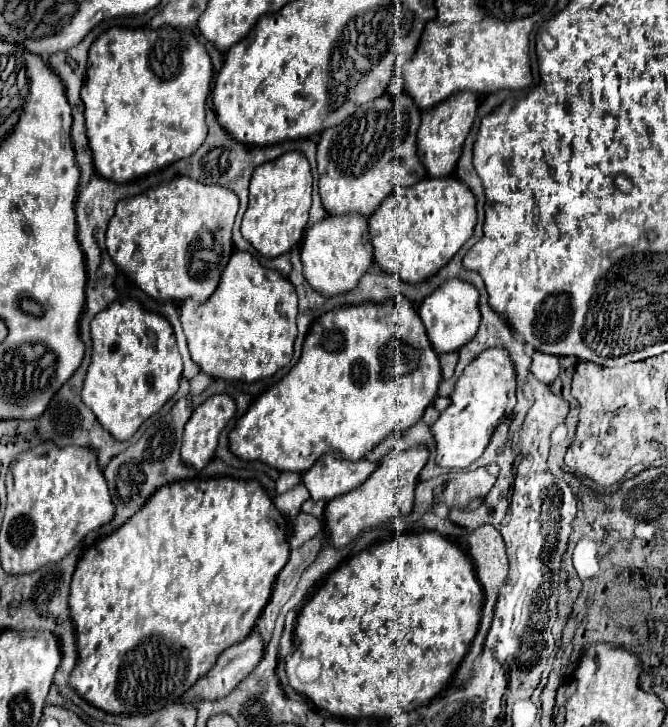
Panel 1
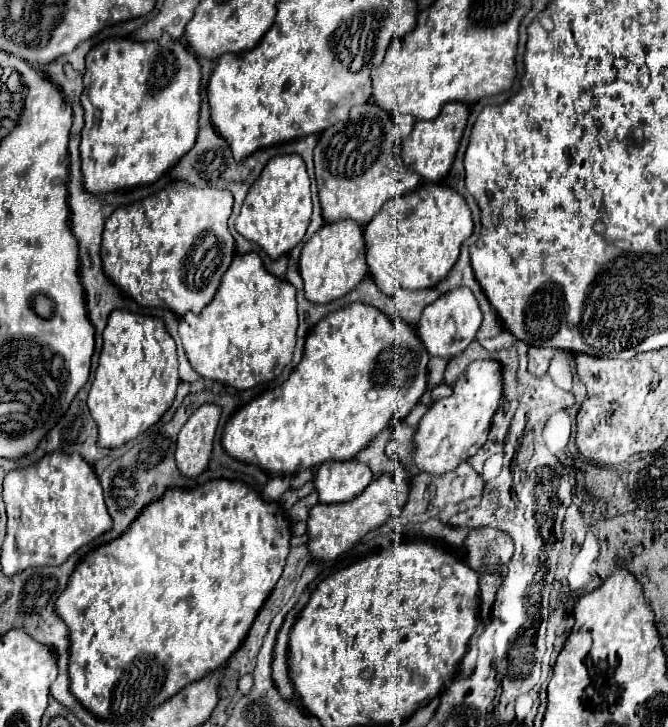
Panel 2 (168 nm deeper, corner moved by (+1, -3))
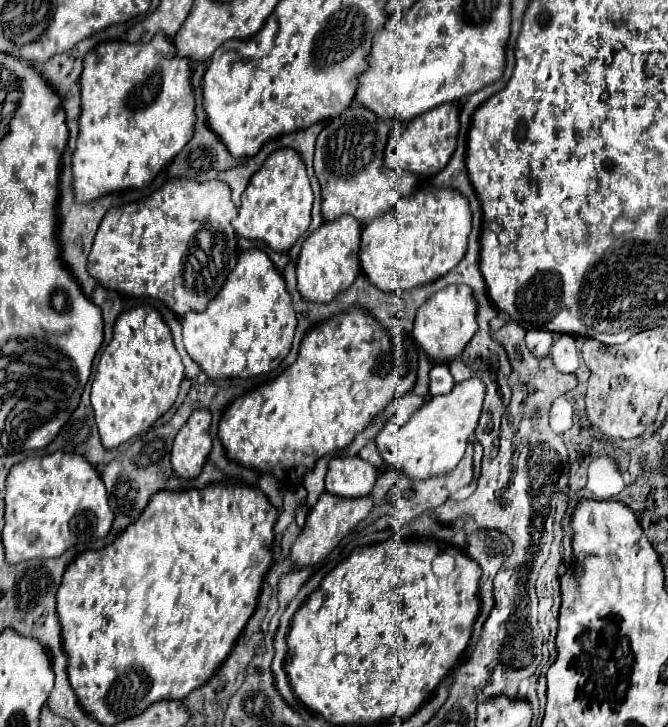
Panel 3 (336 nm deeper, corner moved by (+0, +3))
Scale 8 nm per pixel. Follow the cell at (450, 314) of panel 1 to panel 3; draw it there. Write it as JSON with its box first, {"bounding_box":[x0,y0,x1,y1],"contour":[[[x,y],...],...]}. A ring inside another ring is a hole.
{"bounding_box":[414,284,478,364],"contour":[[[452,284],[442,290],[438,290],[434,296],[430,296],[416,314],[414,320],[414,340],[424,348],[424,352],[440,364],[450,362],[452,358],[460,356],[466,348],[466,344],[474,338],[478,324],[476,324],[478,304],[474,296],[470,294],[470,286],[466,284]]]}

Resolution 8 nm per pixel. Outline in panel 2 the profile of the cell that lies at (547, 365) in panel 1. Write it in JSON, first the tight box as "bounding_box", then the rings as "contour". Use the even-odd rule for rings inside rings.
{"bounding_box":[529,346,553,376],"contour":[[[531,346],[529,348],[529,372],[533,376],[543,376],[549,368],[549,360],[553,358],[553,350],[551,348],[537,348]]]}

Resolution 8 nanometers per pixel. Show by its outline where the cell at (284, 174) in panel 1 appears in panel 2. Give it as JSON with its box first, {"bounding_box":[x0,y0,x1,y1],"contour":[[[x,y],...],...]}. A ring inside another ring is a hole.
{"bounding_box":[235,154,311,260],"contour":[[[283,154],[269,160],[261,176],[249,188],[249,194],[241,206],[241,214],[235,220],[235,228],[249,242],[259,244],[273,260],[295,248],[309,226],[311,218],[311,190],[305,162],[297,154]]]}

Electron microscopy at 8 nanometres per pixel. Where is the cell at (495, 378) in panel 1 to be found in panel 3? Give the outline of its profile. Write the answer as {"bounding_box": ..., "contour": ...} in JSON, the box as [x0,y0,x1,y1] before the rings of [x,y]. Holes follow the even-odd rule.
{"bounding_box":[376,378,486,480],"contour":[[[478,378],[458,382],[454,384],[450,394],[432,396],[432,400],[426,402],[404,426],[390,428],[390,424],[386,424],[384,430],[376,436],[380,456],[388,464],[400,468],[408,478],[416,480],[454,470],[454,466],[462,460],[468,440],[478,426],[486,396],[484,388],[484,382]]]}

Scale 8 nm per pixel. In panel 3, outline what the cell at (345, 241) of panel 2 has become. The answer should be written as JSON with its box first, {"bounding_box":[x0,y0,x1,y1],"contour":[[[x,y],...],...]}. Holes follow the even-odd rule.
{"bounding_box":[296,216,362,302],"contour":[[[340,216],[334,222],[324,222],[310,238],[304,240],[296,274],[298,292],[310,302],[330,302],[338,292],[344,292],[360,274],[360,232],[362,226],[354,216]]]}

